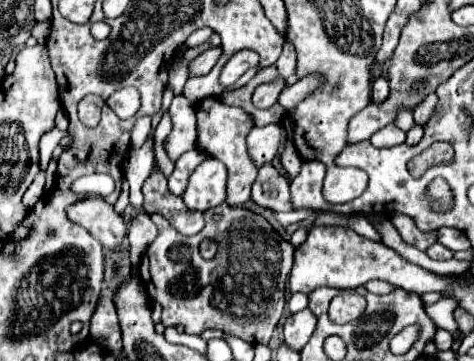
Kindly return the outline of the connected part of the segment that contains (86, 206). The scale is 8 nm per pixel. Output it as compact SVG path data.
M88 197L70 205L68 217L74 223L86 227L88 233L98 239L108 251L120 249L128 233L124 217L116 213L114 207L108 205L102 197Z

